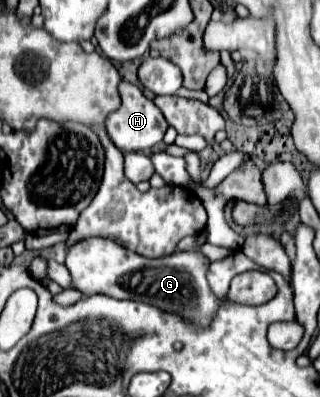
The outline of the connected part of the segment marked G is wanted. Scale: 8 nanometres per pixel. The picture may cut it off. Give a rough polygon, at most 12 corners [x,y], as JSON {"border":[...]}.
{"border":[[103,237],[67,251],[85,297],[149,303],[195,325],[219,299],[201,251],[147,259]]}

